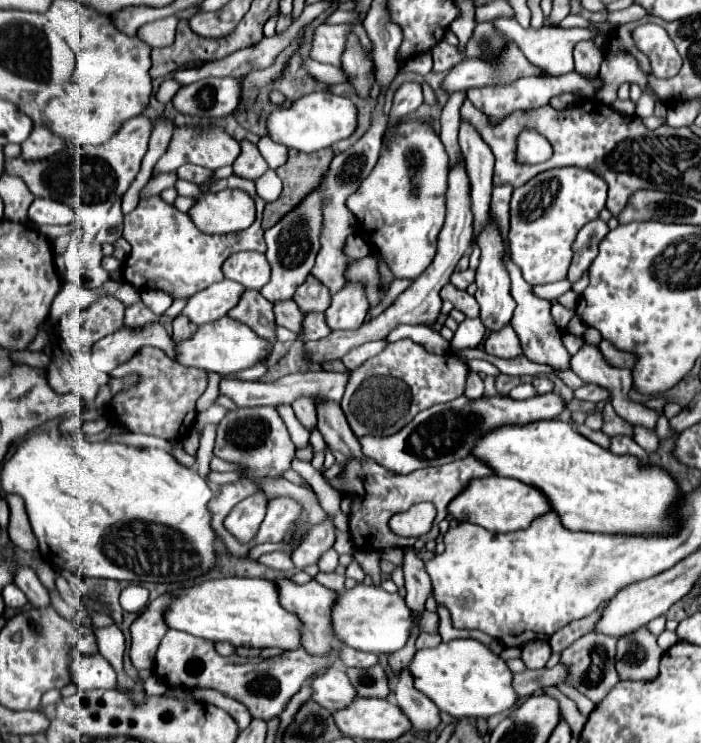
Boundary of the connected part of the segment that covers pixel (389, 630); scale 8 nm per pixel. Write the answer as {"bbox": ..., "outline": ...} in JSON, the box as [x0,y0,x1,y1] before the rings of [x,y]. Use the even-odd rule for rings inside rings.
{"bbox":[333,584,439,654],"outline":[[[357,584],[355,588],[343,590],[339,594],[337,604],[333,606],[333,626],[335,626],[337,640],[345,642],[347,646],[351,646],[355,650],[375,652],[375,654],[391,654],[407,644],[407,640],[415,628],[419,632],[437,634],[439,616],[437,616],[437,612],[429,612],[429,610],[423,610],[421,614],[413,612],[405,604],[405,598],[399,596],[397,592],[389,594],[383,588]],[[365,622],[371,622],[371,624],[365,624]]]}

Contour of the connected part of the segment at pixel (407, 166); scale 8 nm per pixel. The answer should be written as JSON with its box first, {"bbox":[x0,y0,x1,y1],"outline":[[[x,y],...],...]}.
{"bbox":[347,118,449,280],"outline":[[[411,118],[399,122],[395,130],[385,132],[383,148],[379,154],[379,162],[359,184],[359,190],[347,198],[347,208],[357,218],[357,232],[363,236],[367,244],[381,252],[385,264],[391,268],[395,278],[409,278],[415,280],[435,258],[437,250],[437,236],[445,222],[445,204],[447,204],[447,174],[449,174],[449,154],[433,130],[429,122],[423,118]]]}

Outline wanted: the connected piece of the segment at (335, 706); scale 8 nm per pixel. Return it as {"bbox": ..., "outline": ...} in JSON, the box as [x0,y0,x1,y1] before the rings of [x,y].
{"bbox":[311,666,357,712],"outline":[[[333,666],[325,674],[317,676],[311,682],[311,688],[313,688],[311,700],[315,700],[317,704],[331,712],[347,708],[357,696],[351,682],[347,682],[347,672],[339,666]]]}

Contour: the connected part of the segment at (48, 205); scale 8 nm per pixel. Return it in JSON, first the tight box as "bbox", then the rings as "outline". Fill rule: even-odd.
{"bbox":[29,198,75,224],"outline":[[[35,198],[29,206],[29,220],[35,224],[71,224],[75,222],[75,212],[67,204],[49,198]]]}

